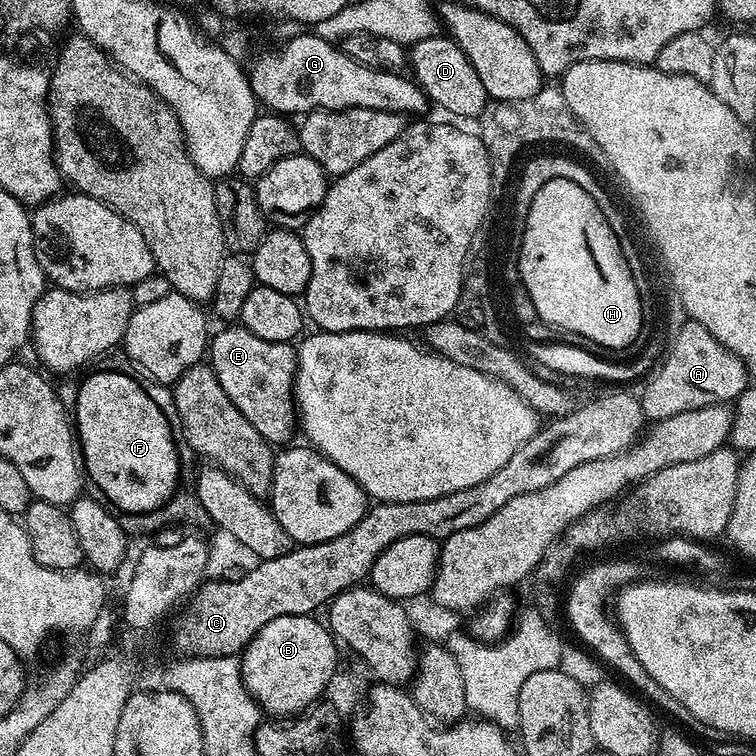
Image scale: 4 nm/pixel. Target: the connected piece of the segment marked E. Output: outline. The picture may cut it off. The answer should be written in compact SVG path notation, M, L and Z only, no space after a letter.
M224 326L210 340L210 366L218 374L222 390L226 390L234 406L242 410L258 434L273 446L287 445L292 431L298 428L298 409L294 399L297 361L297 349L291 343L266 342L266 338L258 338L243 326Z

